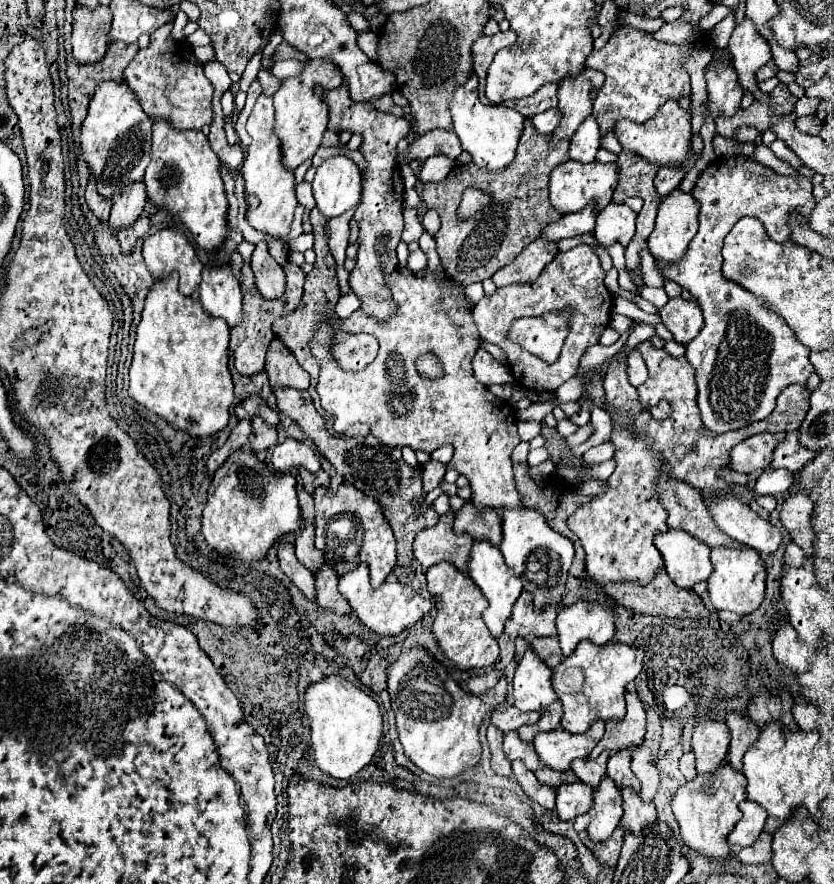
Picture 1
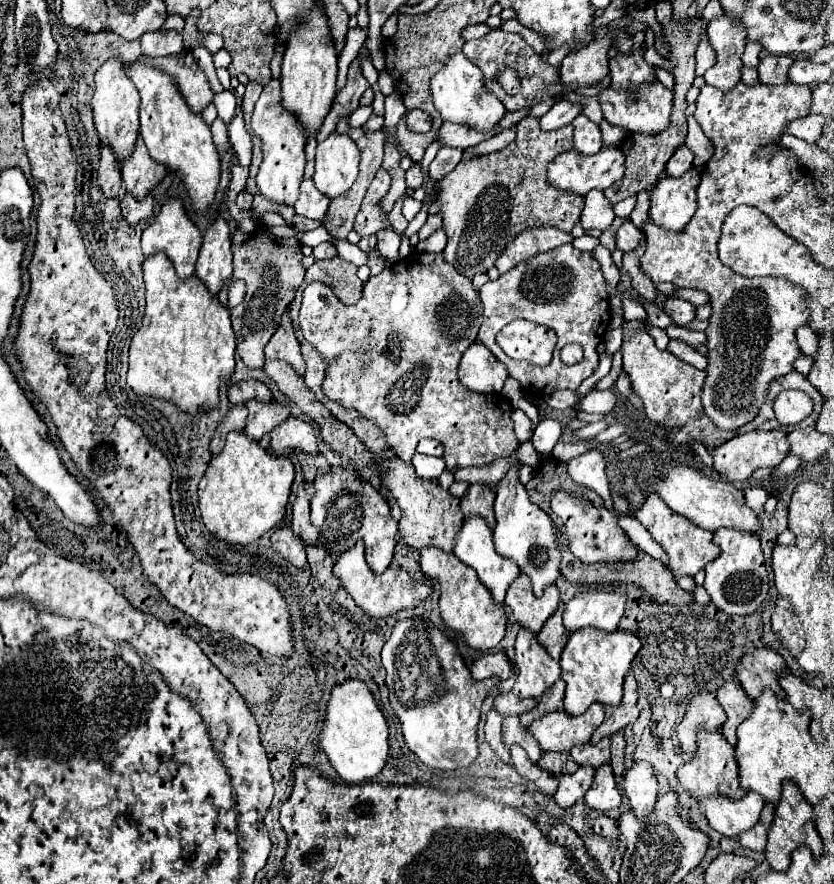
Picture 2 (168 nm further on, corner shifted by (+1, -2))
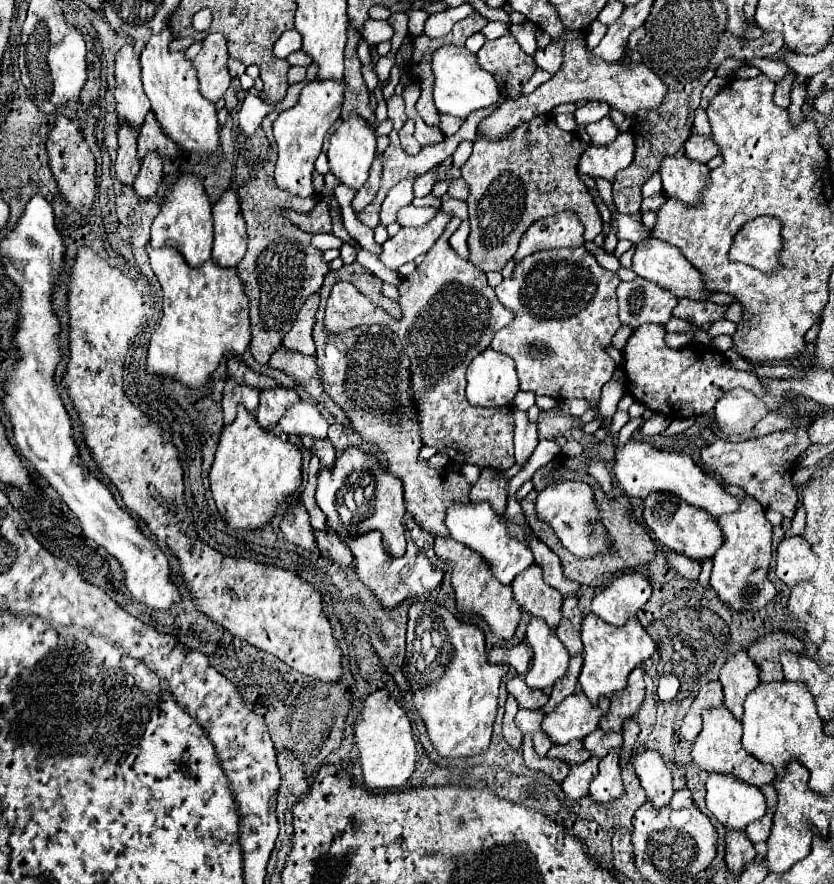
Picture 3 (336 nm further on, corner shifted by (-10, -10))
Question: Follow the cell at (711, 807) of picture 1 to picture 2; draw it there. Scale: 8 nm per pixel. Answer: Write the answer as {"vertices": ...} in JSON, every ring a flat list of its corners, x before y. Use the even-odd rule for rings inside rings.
{"vertices":[[699,729,697,731,697,751,695,755,683,763,677,771,679,783,695,797,701,799,709,793,721,793,727,797,743,797,745,789,739,785,739,765,735,759,735,747,723,737,721,729]]}

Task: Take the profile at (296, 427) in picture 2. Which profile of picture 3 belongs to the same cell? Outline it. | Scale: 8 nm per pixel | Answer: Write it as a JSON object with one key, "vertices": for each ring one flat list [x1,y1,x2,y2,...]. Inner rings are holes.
{"vertices":[[298,401,292,405,284,417,280,419,278,425,286,435,296,435,296,437,316,437,316,439,326,439,328,423,322,417,320,409,314,403]]}

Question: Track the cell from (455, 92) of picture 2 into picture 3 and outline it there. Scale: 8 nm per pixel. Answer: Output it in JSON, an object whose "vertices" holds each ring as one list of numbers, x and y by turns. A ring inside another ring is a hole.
{"vertices":[[456,45,440,47,432,57,432,71,436,77,434,79,434,103,440,113,466,119,472,111,490,107,500,99,500,89,494,77,478,65,476,55,472,55,466,47,456,47]]}

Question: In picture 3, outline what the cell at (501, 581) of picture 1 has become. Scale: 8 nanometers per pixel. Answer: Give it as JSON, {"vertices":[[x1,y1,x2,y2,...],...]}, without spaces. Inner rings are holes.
{"vertices":[[456,503,448,509,448,517,446,517,446,525,450,529,450,535,460,541,462,545,466,545,468,549,472,549,474,553,478,553,480,557,484,557,484,561,488,563,492,575,504,583,504,585,510,585,512,579,522,573,524,569,528,569,532,563,534,563,534,557,532,557,532,551,512,539,508,533,506,533,506,525,502,521,502,517,498,513,492,511,492,507,488,503]]}

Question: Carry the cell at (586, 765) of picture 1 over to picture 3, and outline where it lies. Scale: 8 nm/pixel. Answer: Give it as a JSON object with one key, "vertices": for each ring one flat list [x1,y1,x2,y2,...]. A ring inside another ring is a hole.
{"vertices":[[596,729,584,739,584,749,588,749,590,755,598,759,606,757,606,753,620,747,622,747,622,733,604,733,602,729]]}

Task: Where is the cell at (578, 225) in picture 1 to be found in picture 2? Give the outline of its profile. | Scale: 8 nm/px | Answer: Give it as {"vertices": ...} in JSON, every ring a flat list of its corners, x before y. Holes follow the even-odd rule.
{"vertices":[[599,189,589,191,587,193,587,205,585,205,583,215,581,215,583,229,605,231,607,227,611,227,613,219,615,219,613,205,605,199,603,191,599,191]]}

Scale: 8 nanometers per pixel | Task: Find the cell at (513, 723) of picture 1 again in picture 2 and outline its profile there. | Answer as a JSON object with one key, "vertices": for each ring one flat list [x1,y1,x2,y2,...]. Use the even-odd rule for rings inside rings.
{"vertices":[[501,693,495,697,495,709,501,715,521,715,533,709,533,705,537,705,537,699,521,699,513,693]]}

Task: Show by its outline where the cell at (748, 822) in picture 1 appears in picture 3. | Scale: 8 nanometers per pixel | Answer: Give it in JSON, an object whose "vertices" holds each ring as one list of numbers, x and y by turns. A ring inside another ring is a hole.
{"vertices":[[708,775,706,807,728,829,746,829,766,813,766,801,760,789,732,775]]}

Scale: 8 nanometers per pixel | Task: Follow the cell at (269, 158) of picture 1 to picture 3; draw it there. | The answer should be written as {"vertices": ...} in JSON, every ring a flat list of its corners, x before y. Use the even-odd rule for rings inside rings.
{"vertices":[[312,81,306,83,298,103,278,115,274,121,274,139,278,143,278,161,274,171,274,181,282,191,288,191,298,197,314,195,314,163,322,151,324,137,328,129,338,121,340,107,342,107,344,83,336,81]]}

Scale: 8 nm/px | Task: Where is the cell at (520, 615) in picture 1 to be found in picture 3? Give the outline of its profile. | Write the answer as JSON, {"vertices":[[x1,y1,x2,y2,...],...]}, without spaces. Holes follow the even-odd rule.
{"vertices":[[530,565,524,573,520,573,512,581,514,597,522,611,526,611,532,617,544,619,548,625,556,627,560,623,560,607,562,607,562,593,548,587,542,581,542,569,540,565]]}

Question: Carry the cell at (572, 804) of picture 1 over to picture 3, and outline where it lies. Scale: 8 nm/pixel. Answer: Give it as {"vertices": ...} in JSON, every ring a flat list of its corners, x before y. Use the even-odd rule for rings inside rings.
{"vertices":[[590,757,582,765,572,765,566,781,562,783,562,791,572,801,580,801,582,797,588,795,588,785,596,777,596,773,598,773,598,761,596,761,596,757]]}

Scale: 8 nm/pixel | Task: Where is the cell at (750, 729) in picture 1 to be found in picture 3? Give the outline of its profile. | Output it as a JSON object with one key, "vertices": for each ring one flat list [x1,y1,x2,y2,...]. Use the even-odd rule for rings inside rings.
{"vertices":[[746,651,736,653,726,661,720,671,720,683,724,687,724,705,738,721,742,721,742,703,746,695,760,685,758,667]]}

